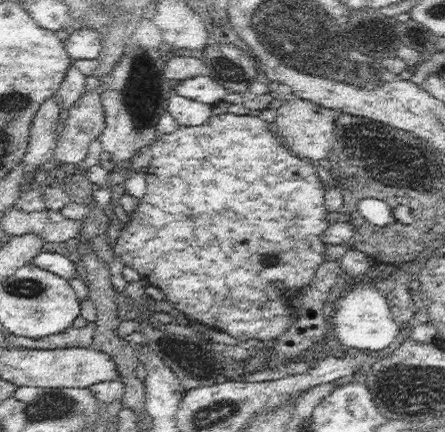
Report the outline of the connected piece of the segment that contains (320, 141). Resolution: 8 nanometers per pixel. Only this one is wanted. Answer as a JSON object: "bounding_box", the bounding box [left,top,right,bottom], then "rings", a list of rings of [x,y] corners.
{"bounding_box":[275,97,337,160],"rings":[[[291,97],[277,110],[275,119],[278,125],[278,137],[283,140],[290,151],[299,157],[311,160],[322,160],[330,154],[334,144],[334,130],[337,113],[333,109],[324,108],[315,102]]]}

